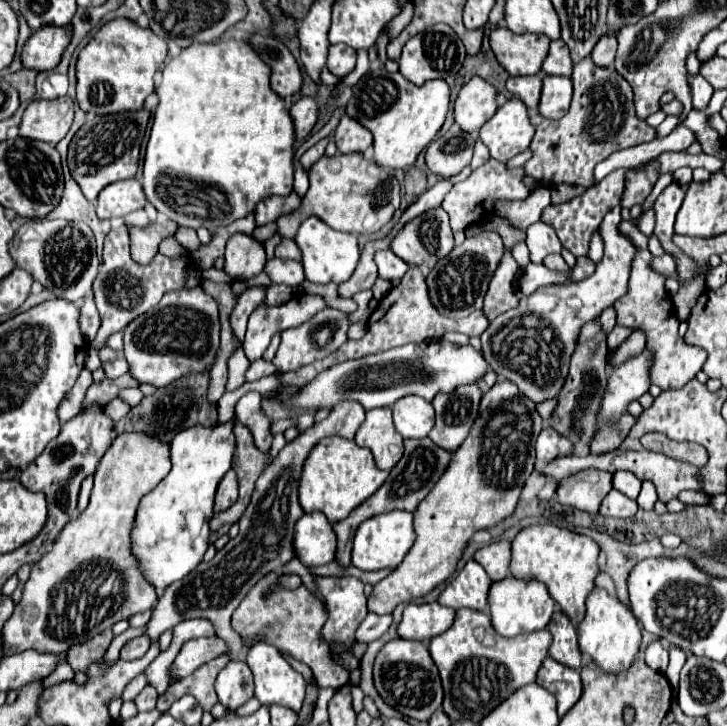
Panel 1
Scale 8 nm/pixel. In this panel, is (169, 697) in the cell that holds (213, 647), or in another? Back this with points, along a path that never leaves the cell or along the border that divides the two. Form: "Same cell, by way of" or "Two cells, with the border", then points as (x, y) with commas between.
Two cells, with the border (170, 684), (188, 677), (201, 665), (211, 661), (211, 659), (220, 657), (223, 653), (228, 653)

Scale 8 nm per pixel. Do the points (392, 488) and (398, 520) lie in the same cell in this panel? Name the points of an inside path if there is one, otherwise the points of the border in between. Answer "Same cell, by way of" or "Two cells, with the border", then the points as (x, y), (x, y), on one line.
Two cells, with the border (350, 564), (352, 540), (356, 530), (363, 521), (387, 511), (394, 511), (395, 509), (414, 512)

